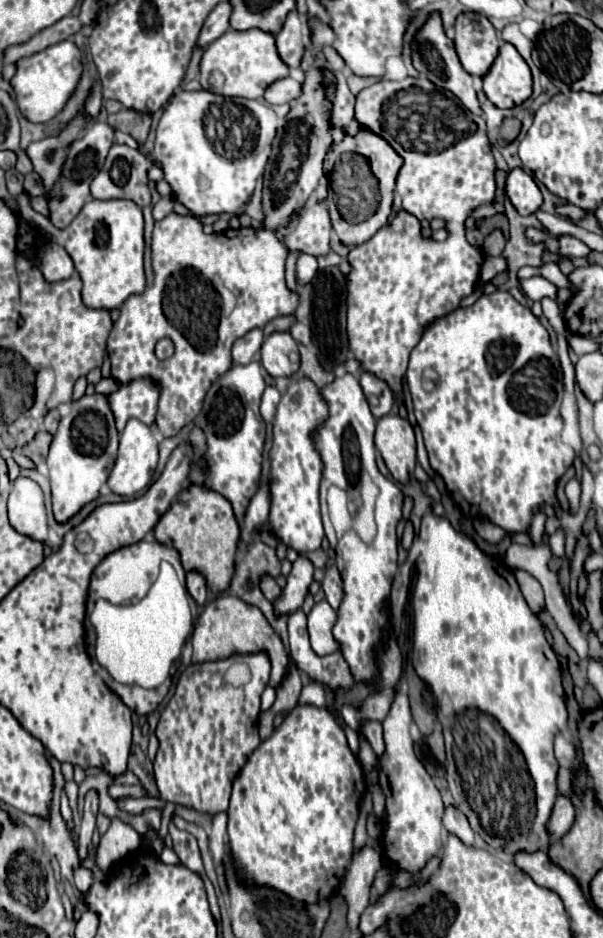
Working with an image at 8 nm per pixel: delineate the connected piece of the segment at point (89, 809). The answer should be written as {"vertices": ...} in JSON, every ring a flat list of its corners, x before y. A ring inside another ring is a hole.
{"vertices":[[88,790,86,794,86,804,82,812,82,826,78,832,78,856,86,858,88,856,88,846,92,844,92,832,96,826,96,814,98,814,98,792]]}

